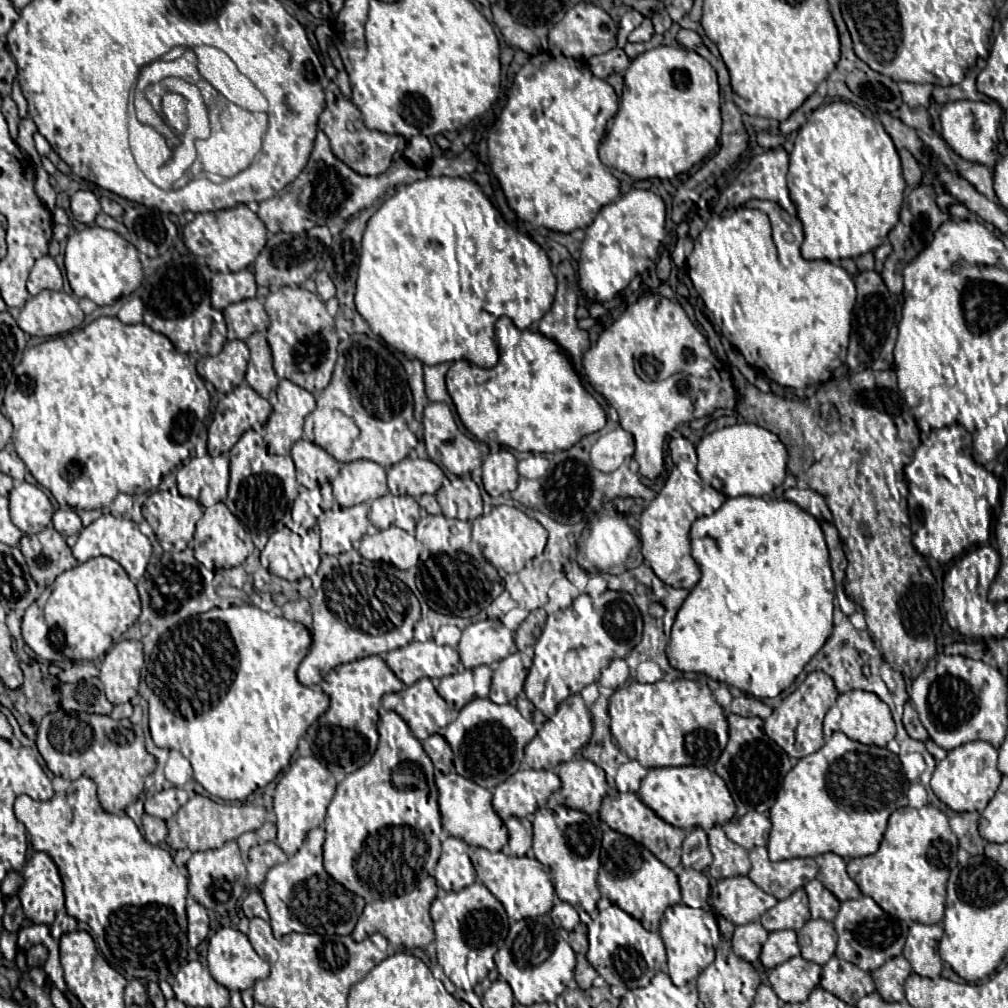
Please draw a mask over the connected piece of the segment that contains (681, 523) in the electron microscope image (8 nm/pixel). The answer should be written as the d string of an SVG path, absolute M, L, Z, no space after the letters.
M673 437L669 439L669 451L671 459L675 463L671 477L667 479L665 487L659 491L659 495L649 503L649 507L641 515L641 527L639 537L643 543L643 557L645 563L655 571L655 575L665 581L671 587L683 587L693 589L699 581L701 573L697 563L691 557L689 547L689 529L693 521L702 516L712 515L725 501L723 493L705 485L697 473L696 448L685 437Z

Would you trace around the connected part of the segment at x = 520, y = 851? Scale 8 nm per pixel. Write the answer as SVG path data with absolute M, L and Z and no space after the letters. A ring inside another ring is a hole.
M511 817L507 821L507 829L509 829L509 849L511 849L511 855L517 855L517 857L527 855L527 851L531 849L531 839L533 839L531 823L527 819Z

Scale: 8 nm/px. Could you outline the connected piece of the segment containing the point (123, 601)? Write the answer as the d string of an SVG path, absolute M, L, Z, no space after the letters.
M95 557L85 563L79 563L77 567L61 573L55 583L51 585L49 593L45 597L39 597L23 615L21 621L21 635L25 645L33 649L33 653L49 663L71 659L71 661L93 661L99 655L103 655L139 617L141 613L141 601L135 583L129 579L125 569L113 561L111 557Z

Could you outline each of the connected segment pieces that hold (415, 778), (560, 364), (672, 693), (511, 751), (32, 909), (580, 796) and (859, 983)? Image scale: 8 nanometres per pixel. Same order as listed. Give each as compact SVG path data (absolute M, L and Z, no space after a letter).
M379 711L379 747L371 761L349 773L339 785L333 801L327 807L325 817L325 845L323 859L325 871L339 881L345 889L361 895L365 901L377 901L383 897L397 897L409 893L419 885L423 877L429 877L431 869L441 855L441 815L437 807L437 787L433 781L433 763L423 751L419 739L411 733L407 723L395 711Z
M499 317L495 325L495 341L499 347L499 363L493 369L481 369L469 361L455 361L445 375L447 391L455 403L459 419L481 443L487 443L493 451L497 447L511 447L517 451L553 453L569 449L583 435L605 427L605 411L595 397L585 391L573 371L573 365L551 339L527 329L519 331L509 317Z
M677 679L677 681L657 681L653 685L643 685L629 681L619 687L609 701L611 733L619 743L619 749L629 755L629 759L639 761L643 767L679 767L679 765L701 765L713 771L715 761L727 745L727 719L721 705L715 701L711 689L697 681Z
M473 699L459 711L459 717L447 725L443 737L453 749L457 773L493 791L493 787L503 783L519 769L523 749L535 735L537 729L517 711L517 707L509 703L497 705L491 699Z
M35 853L25 869L25 883L19 891L23 913L31 923L51 925L57 909L63 907L63 883L53 859L47 853Z
M583 751L580 753L582 759L573 758L573 761L561 763L561 765L557 767L557 775L559 775L561 783L563 783L561 789L559 789L559 793L561 793L561 797L565 799L565 805L567 805L567 807L579 809L579 811L583 811L583 813L587 813L587 815L593 815L593 813L599 811L601 799L603 799L605 793L607 793L607 779L605 779L603 769L597 767L595 763L587 761L582 753Z
M833 957L823 965L821 987L841 1001L855 1005L863 995L867 995L867 989L863 987L865 975L867 973L857 965Z

